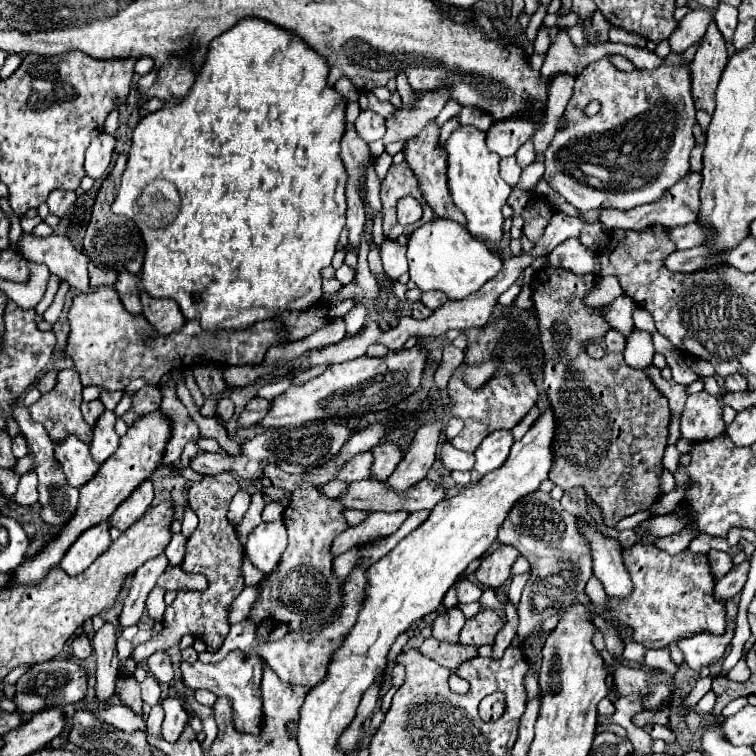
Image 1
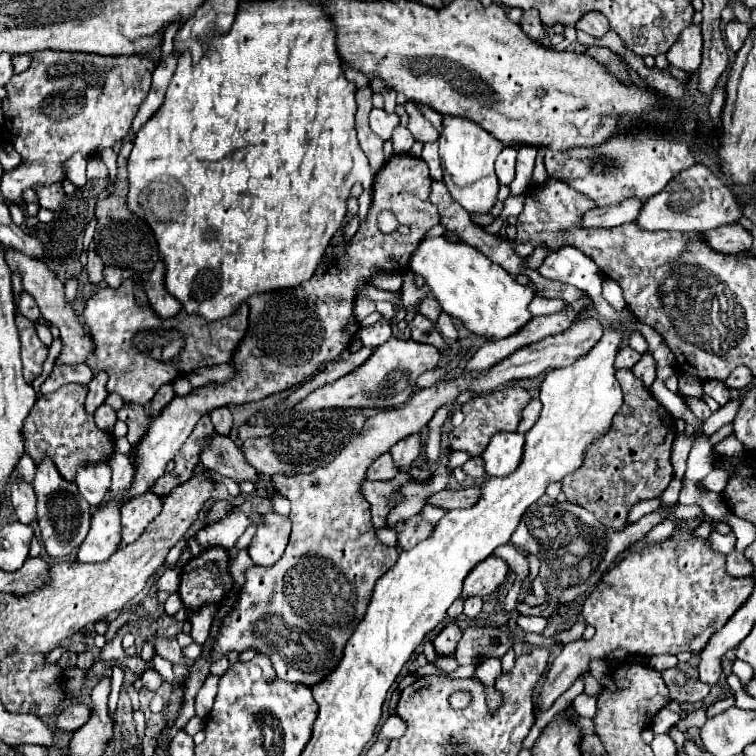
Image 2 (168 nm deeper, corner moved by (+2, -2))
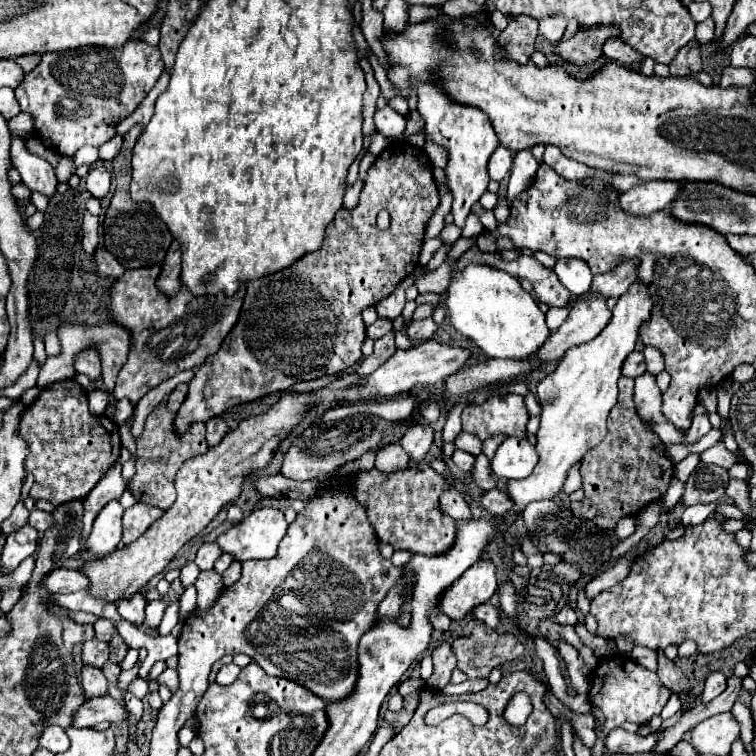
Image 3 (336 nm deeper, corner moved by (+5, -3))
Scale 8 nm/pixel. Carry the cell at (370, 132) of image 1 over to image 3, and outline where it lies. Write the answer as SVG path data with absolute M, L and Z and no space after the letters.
M383 107L375 113L375 127L383 137L395 137L405 131L405 117L391 107Z

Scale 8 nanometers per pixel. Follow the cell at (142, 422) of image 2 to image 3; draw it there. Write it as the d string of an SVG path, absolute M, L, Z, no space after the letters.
M161 405L159 409L151 411L151 415L145 419L145 433L135 439L137 443L137 473L131 479L131 489L137 501L155 505L159 509L169 509L175 501L175 489L173 489L173 479L175 473L181 469L181 465L197 455L207 453L209 445L205 441L205 423L195 423L191 429L185 433L183 441L179 441L177 447L167 447L167 409Z

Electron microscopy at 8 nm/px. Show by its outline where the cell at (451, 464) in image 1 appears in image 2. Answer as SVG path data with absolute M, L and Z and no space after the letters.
M480 456L468 460L468 462L462 466L462 470L464 470L468 476L472 476L472 478L482 478L482 476L486 474L486 470L484 470L484 462L482 462Z

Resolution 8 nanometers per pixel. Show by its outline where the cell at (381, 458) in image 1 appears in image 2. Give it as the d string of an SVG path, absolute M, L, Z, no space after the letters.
M420 434L406 436L390 448L390 454L400 468L408 468L420 456L420 452L422 452L422 436Z

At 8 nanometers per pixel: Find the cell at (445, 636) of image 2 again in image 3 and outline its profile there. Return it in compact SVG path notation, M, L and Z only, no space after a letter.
M443 641L439 647L435 647L435 651L431 653L431 657L433 657L435 671L429 677L427 685L435 687L435 689L443 689L449 683L451 671L455 669L455 661L457 661L455 655L453 655L453 651L451 651L451 643Z

